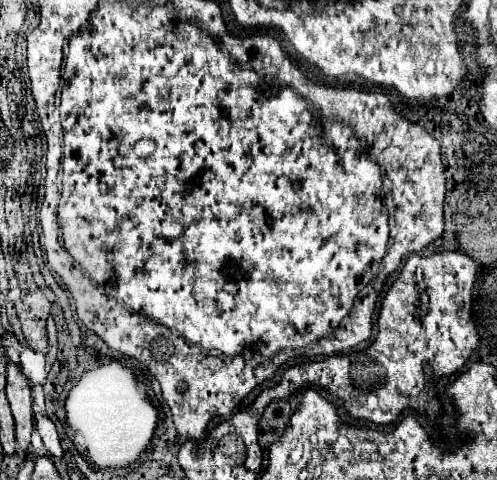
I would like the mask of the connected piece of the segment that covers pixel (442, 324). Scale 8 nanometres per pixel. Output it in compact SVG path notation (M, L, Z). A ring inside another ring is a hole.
M452 251L436 253L430 257L412 255L402 273L398 273L390 293L382 301L380 317L376 323L378 333L372 345L360 351L352 351L350 355L334 355L322 361L286 367L282 381L276 387L262 391L262 411L272 399L284 399L298 389L314 387L326 389L340 397L344 401L344 409L352 417L362 417L378 425L396 421L404 409L416 409L418 413L428 413L434 417L440 411L434 381L442 375L460 371L472 351L478 347L478 331L470 317L474 279L476 263L464 253ZM416 269L422 269L428 293L428 305L422 319L414 317L414 309L418 305L418 289L414 283Z

